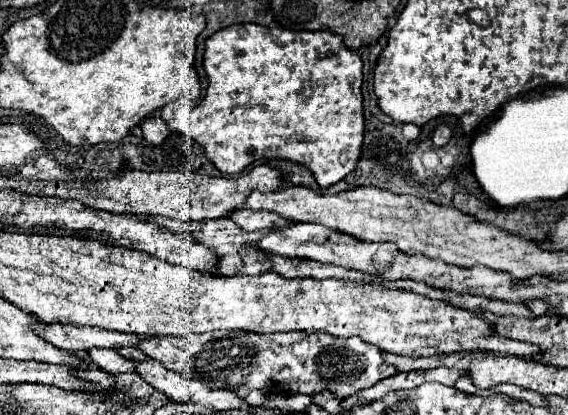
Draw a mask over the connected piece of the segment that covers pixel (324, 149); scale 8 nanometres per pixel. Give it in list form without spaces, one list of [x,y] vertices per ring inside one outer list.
[[[234,24],[234,26],[228,26],[228,28],[212,34],[206,40],[202,66],[204,66],[206,76],[208,76],[206,96],[192,110],[182,112],[182,134],[196,140],[204,148],[206,158],[218,170],[228,172],[228,174],[238,174],[248,164],[254,164],[254,162],[260,162],[260,160],[282,158],[282,160],[290,160],[290,162],[296,162],[296,164],[304,164],[306,168],[312,170],[318,186],[328,188],[328,186],[340,182],[344,176],[348,176],[356,168],[356,162],[360,158],[362,138],[364,138],[364,114],[362,114],[362,92],[360,92],[362,60],[356,52],[352,52],[344,46],[344,42],[342,42],[342,38],[338,38],[338,34],[330,34],[330,32],[324,32],[324,30],[296,32],[296,30],[282,30],[282,28],[266,28],[266,26],[258,26],[258,24]]]

